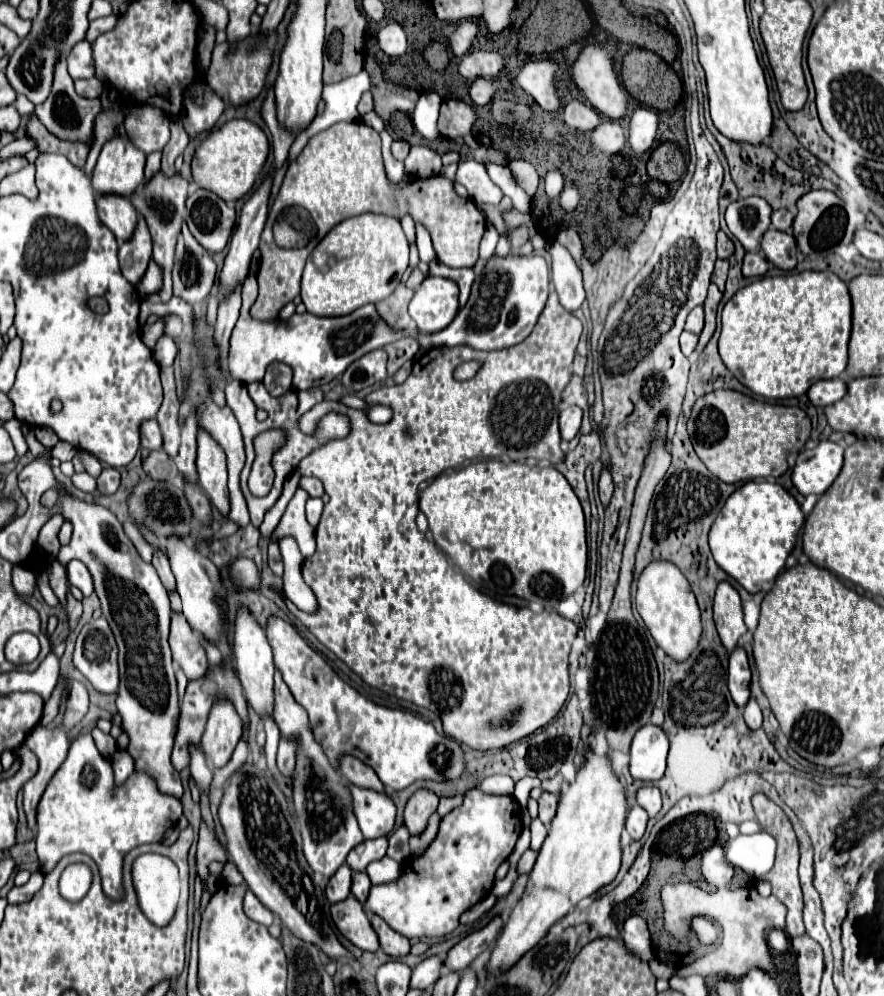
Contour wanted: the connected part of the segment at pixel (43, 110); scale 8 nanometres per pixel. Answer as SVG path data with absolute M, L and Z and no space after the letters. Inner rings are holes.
M61 56L55 64L55 70L53 70L53 88L51 88L51 94L49 98L35 106L35 116L39 118L39 122L57 138L61 140L69 140L69 142L89 142L91 140L91 134L93 134L93 124L95 124L95 116L101 112L101 100L95 98L83 98L75 92L73 88L73 80L67 72L67 64L65 64L65 58Z

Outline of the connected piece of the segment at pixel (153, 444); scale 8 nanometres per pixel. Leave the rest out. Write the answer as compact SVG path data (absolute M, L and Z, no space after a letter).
M147 420L141 426L141 446L147 448L149 452L163 448L163 434L159 430L157 420Z

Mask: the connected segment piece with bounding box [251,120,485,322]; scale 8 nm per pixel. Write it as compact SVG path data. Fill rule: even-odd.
M359 120L337 122L315 134L285 174L259 244L263 254L257 274L259 298L251 308L251 316L261 322L275 320L281 308L299 294L301 274L311 250L339 222L365 212L385 214L397 220L409 214L429 230L437 258L449 268L471 268L479 258L485 216L471 198L461 198L455 192L453 180L437 174L393 184L385 174L379 134Z

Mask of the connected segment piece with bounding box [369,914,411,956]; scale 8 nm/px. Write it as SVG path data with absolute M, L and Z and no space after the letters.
M369 914L369 918L371 918L371 926L373 926L373 930L375 930L377 936L379 936L381 950L383 950L385 954L389 954L389 956L405 956L405 954L409 952L411 944L409 944L409 940L407 940L405 936L397 934L395 930L391 930L389 924L385 924L381 916L373 916L373 914Z

